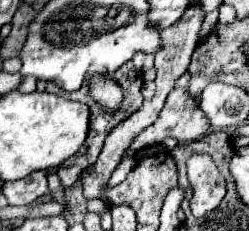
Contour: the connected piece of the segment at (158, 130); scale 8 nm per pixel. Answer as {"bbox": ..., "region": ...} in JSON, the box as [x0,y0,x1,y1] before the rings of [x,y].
{"bbox":[127,87,209,155],"region":[[[175,87],[169,93],[157,121],[137,135],[127,155],[133,155],[143,147],[157,145],[165,137],[175,137],[179,143],[189,143],[189,141],[201,139],[207,131],[209,131],[209,119],[199,109],[197,101],[189,95],[185,87],[183,89]]]}

